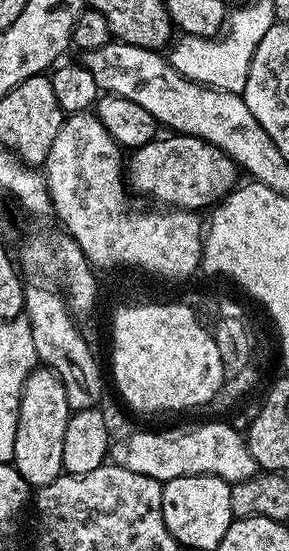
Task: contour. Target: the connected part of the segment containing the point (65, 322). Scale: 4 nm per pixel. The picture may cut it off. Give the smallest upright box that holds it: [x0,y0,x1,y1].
[23,287,104,412]

